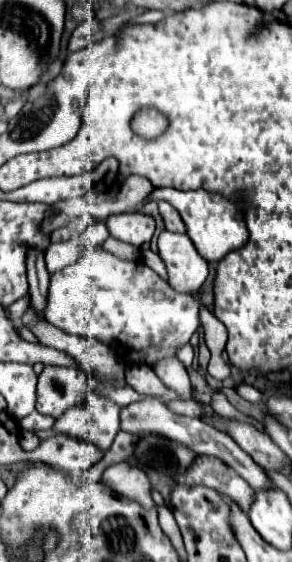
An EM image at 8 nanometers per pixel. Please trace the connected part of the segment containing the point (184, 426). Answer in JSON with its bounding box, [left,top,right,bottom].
[121,400,275,490]

